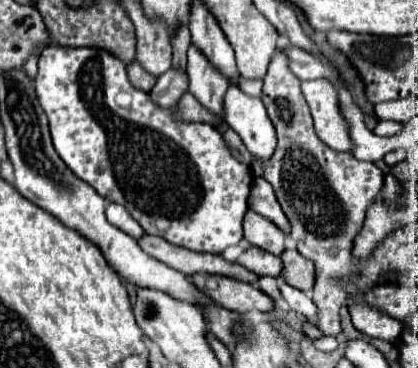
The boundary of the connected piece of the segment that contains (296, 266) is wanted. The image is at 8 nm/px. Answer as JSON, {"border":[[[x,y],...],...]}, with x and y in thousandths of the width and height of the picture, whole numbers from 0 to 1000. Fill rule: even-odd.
{"border":[[[679,682],[670,693],[670,704],[679,709],[679,742],[670,742],[670,758],[679,758],[689,774],[718,785],[718,791],[737,791],[751,774],[751,720],[746,709],[727,704],[713,682]]]}

